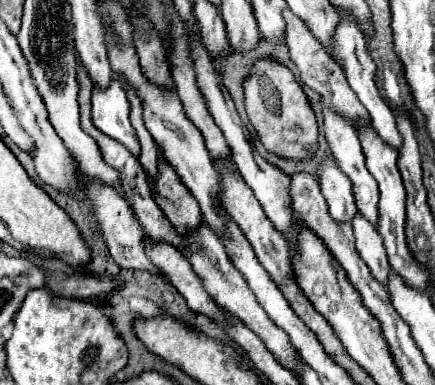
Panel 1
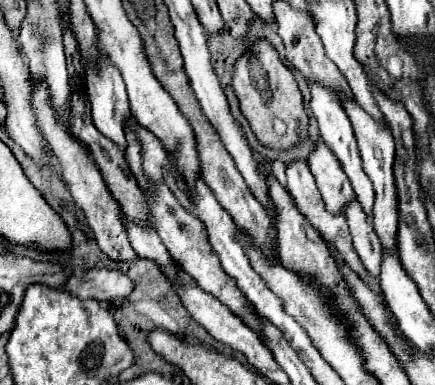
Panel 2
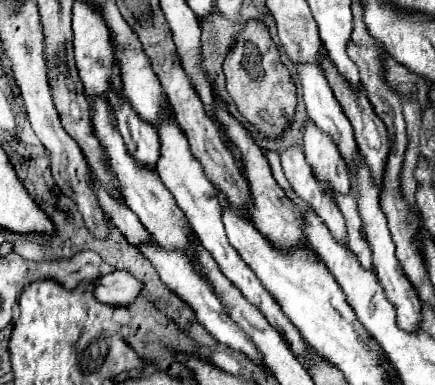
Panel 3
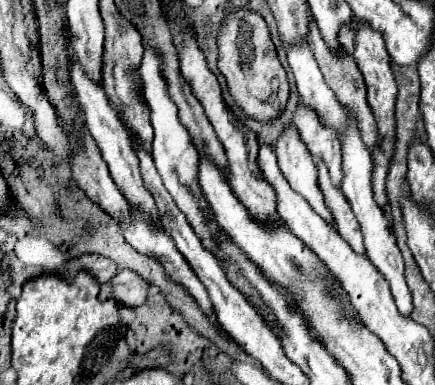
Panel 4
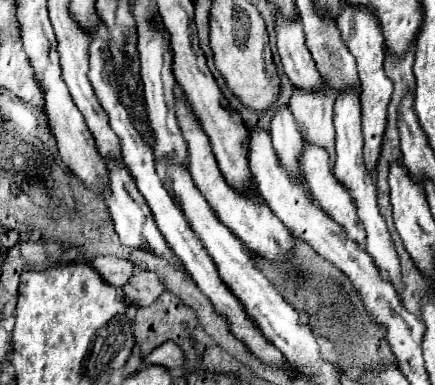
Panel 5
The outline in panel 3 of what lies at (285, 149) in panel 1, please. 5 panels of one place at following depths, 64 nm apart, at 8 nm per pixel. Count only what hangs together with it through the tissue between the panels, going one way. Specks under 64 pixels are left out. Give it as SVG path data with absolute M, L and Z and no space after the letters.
M250 20L248 24L244 24L226 54L222 70L226 76L228 94L236 102L240 114L250 124L254 124L262 136L280 136L296 108L296 86L288 68L280 62L278 48L270 38L268 26L264 26L262 20Z

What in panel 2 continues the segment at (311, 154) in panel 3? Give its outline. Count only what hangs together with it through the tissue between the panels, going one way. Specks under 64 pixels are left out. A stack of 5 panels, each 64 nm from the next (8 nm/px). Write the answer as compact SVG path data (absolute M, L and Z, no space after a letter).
M324 140L314 144L314 150L308 156L308 166L316 178L322 200L328 204L328 208L332 208L332 212L342 212L344 204L354 198L354 190L342 170L342 164Z

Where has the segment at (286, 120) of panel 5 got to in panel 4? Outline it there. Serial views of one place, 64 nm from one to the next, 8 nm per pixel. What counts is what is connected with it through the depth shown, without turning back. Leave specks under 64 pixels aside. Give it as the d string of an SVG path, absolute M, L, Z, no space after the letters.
M294 124L282 130L274 144L274 152L278 156L278 166L292 190L302 194L308 200L308 204L312 204L312 208L320 212L320 216L332 220L332 214L328 212L328 208L324 208L324 198L316 188L314 158L310 156L306 144L300 140L300 134L294 128Z

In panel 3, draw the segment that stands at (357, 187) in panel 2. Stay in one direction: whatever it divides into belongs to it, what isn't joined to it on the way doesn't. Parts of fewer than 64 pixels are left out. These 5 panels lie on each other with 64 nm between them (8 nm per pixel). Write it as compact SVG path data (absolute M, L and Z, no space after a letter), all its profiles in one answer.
M296 62L298 80L302 84L302 98L308 116L318 124L320 130L330 132L332 140L340 148L340 154L352 164L352 152L356 152L356 140L352 134L352 124L348 122L342 106L334 100L334 94L322 74L322 70L312 62Z

